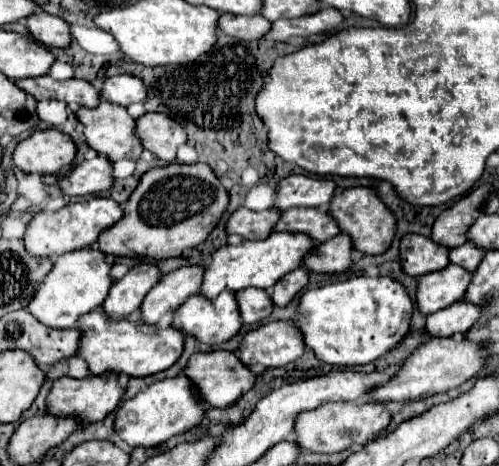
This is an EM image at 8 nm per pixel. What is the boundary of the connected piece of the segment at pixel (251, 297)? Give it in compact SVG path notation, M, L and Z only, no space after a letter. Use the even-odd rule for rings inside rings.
M246 289L238 291L238 307L244 323L260 323L270 317L274 309L274 301L270 299L270 293L266 289Z

